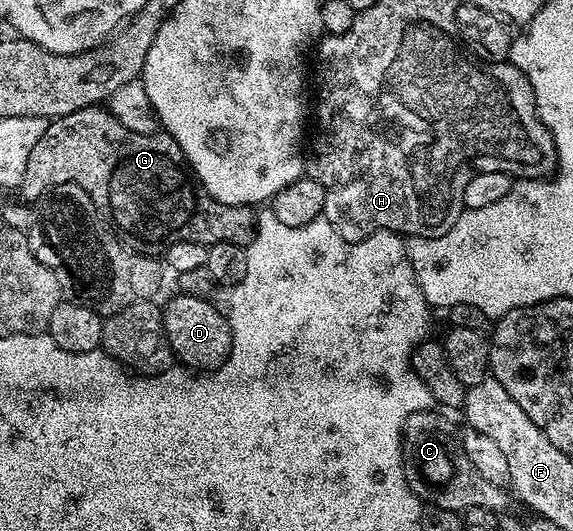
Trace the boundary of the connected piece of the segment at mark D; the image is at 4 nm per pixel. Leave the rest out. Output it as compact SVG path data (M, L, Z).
M175 295L164 309L162 328L168 345L172 348L173 358L181 366L192 371L211 371L220 368L232 350L232 332L227 316L220 313L211 304L211 300L202 297Z

